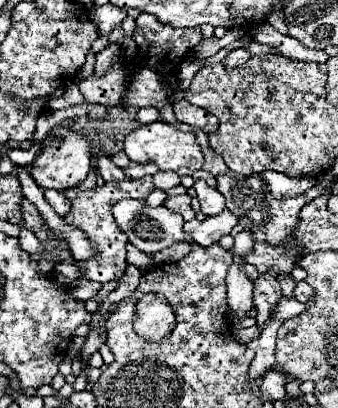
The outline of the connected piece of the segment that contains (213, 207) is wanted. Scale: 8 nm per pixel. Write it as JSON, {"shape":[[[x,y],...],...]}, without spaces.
{"shape":[[[195,181],[195,191],[197,191],[197,199],[201,203],[201,211],[203,215],[211,217],[211,215],[219,215],[225,209],[225,197],[209,187],[205,181]]]}

